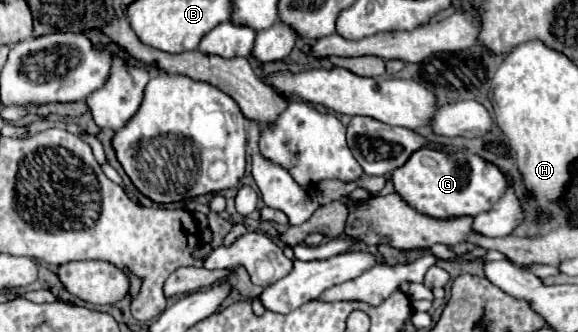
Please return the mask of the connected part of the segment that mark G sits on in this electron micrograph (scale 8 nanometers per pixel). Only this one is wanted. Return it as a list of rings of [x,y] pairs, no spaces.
[[[418,149],[408,161],[392,171],[394,191],[418,213],[436,219],[474,217],[488,211],[506,193],[506,177],[498,165],[470,151],[440,153],[440,149]]]

